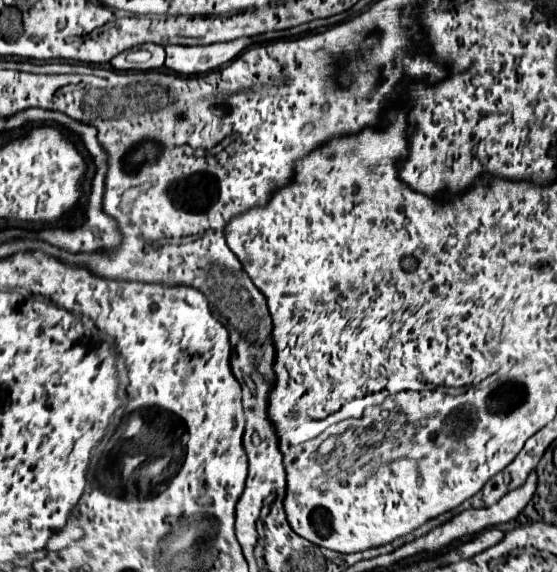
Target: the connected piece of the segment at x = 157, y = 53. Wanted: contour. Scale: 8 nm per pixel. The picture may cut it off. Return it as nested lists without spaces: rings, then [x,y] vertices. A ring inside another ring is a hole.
[[[148,44],[148,52],[152,54],[152,58],[148,60],[148,70],[160,68],[164,64],[164,48],[158,44]]]

